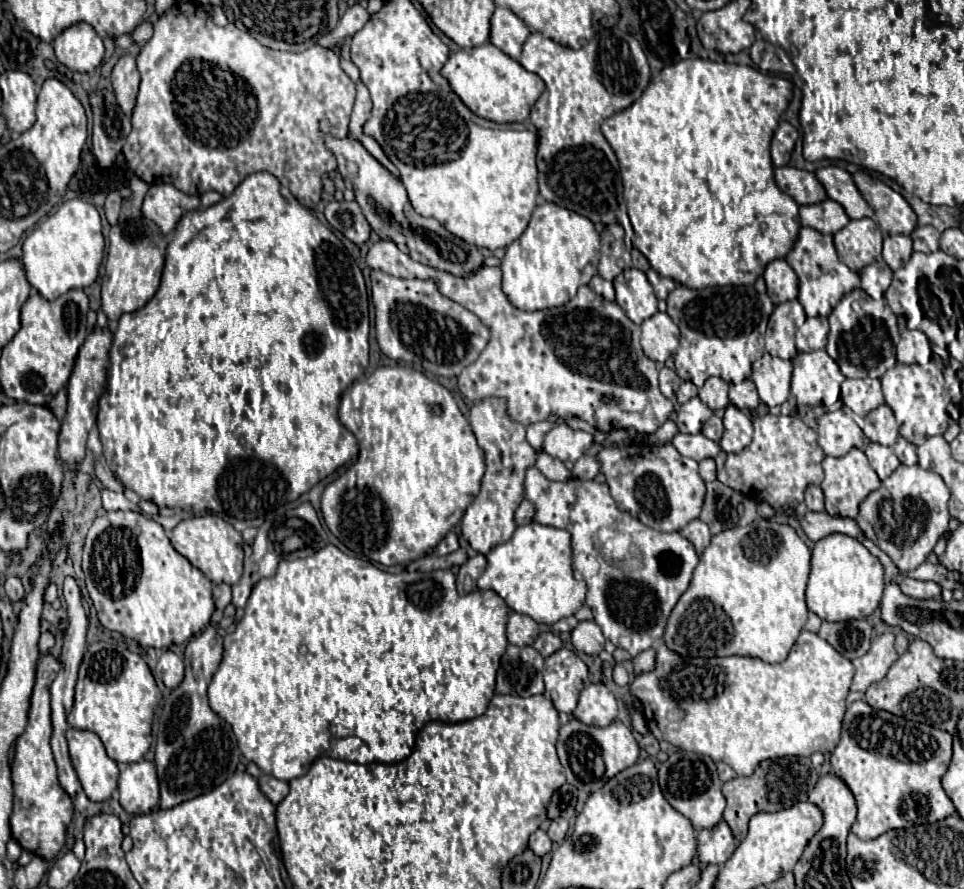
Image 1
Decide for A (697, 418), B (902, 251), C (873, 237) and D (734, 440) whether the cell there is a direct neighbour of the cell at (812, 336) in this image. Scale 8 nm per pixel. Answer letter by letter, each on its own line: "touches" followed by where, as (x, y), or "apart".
A: apart
B: apart
C: apart
D: apart

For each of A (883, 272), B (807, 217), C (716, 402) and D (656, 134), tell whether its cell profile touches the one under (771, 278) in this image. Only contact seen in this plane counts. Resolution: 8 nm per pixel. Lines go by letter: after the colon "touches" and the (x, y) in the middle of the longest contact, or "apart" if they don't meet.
A: apart
B: apart
C: apart
D: touches (771, 261)

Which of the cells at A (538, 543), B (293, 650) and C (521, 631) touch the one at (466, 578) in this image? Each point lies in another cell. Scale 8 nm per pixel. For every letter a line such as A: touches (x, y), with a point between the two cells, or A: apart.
A: touches (481, 572)
B: touches (458, 591)
C: apart

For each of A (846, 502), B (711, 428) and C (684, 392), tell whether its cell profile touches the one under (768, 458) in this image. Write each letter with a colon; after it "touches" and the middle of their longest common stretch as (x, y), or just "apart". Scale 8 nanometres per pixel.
A: touches (822, 470)
B: apart
C: apart

